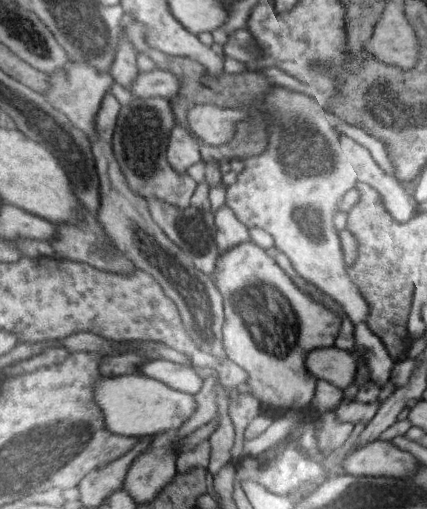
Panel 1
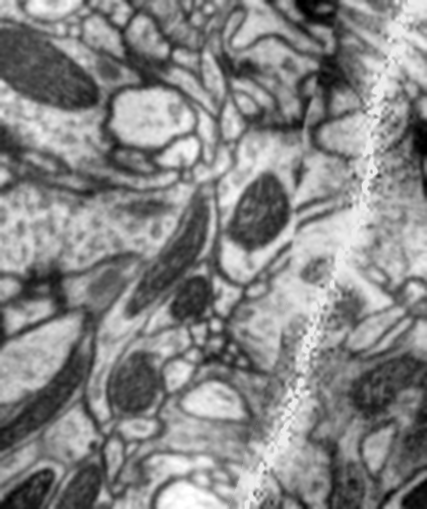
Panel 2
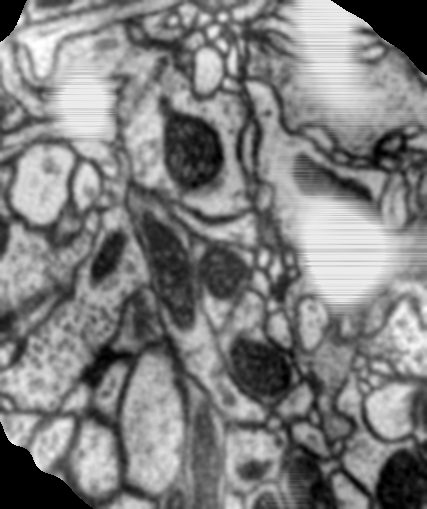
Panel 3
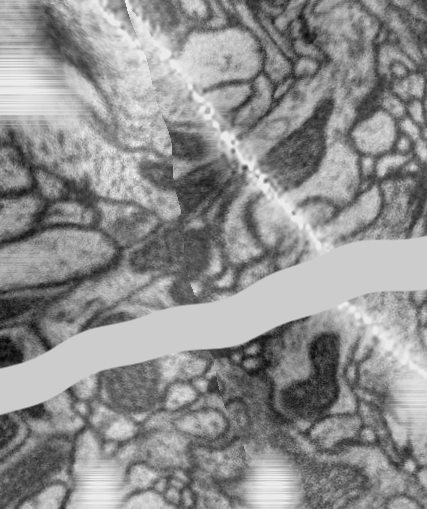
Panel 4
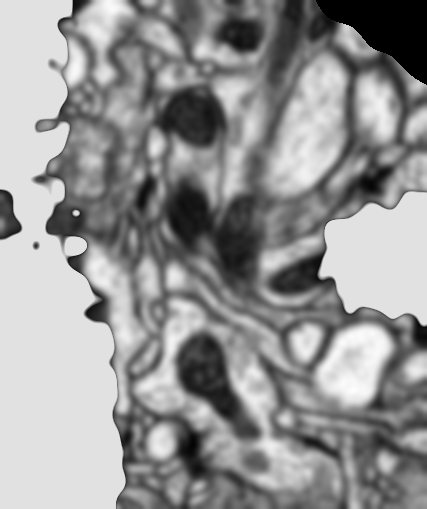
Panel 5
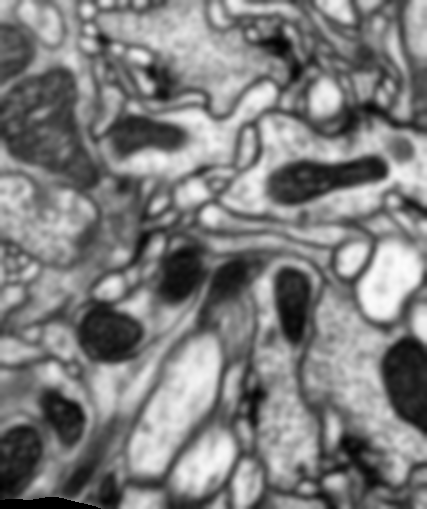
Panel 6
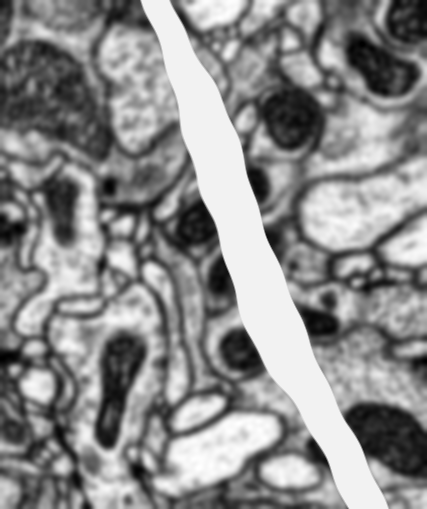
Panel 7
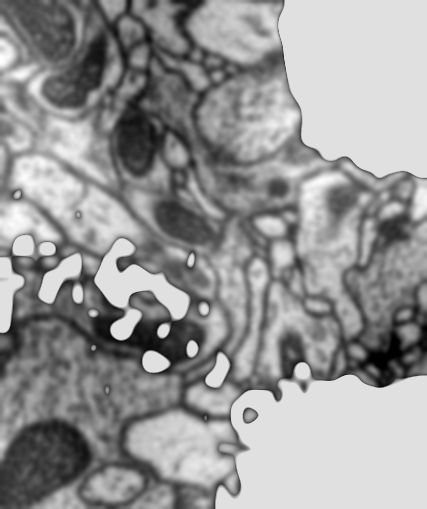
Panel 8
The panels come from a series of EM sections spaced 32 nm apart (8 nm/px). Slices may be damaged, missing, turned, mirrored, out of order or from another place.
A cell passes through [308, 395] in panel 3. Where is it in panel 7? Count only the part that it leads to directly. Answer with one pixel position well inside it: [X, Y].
[301, 73]

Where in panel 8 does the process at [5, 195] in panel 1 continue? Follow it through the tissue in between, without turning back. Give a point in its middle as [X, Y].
[92, 219]

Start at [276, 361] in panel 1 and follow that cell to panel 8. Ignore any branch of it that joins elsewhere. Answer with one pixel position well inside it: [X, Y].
[296, 352]

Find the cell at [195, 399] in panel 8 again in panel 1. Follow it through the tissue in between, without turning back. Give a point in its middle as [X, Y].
[185, 380]

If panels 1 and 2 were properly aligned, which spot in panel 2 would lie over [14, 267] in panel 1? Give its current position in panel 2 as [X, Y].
[11, 267]

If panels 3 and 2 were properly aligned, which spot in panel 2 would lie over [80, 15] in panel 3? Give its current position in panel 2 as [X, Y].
[305, 34]

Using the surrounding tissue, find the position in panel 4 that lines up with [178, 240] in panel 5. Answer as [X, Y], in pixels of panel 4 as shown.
[210, 254]

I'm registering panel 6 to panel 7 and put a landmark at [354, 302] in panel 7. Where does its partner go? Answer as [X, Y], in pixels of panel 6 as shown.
[273, 375]

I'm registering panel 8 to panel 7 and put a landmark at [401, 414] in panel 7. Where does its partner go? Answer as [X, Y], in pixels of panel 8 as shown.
[22, 439]

